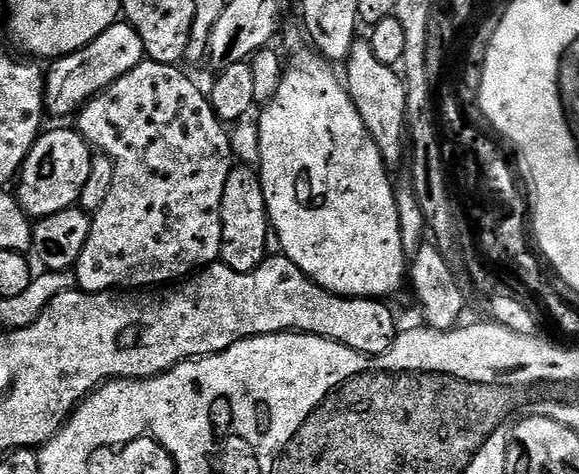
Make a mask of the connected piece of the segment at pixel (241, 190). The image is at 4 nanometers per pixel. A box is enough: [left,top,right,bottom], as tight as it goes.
[221,165,268,273]

